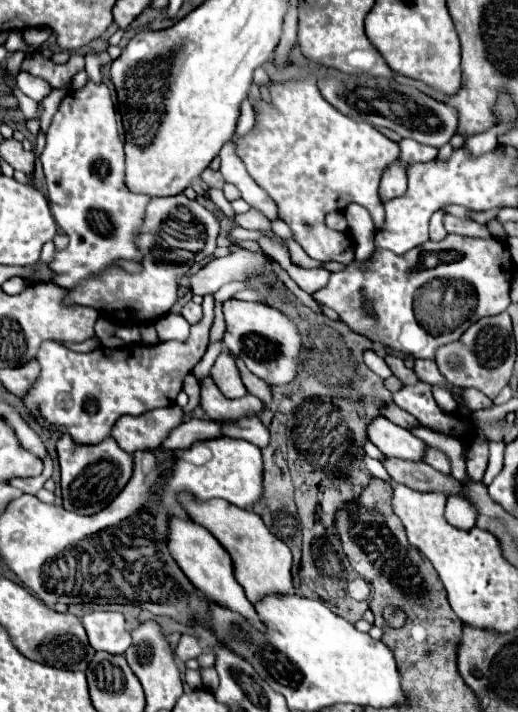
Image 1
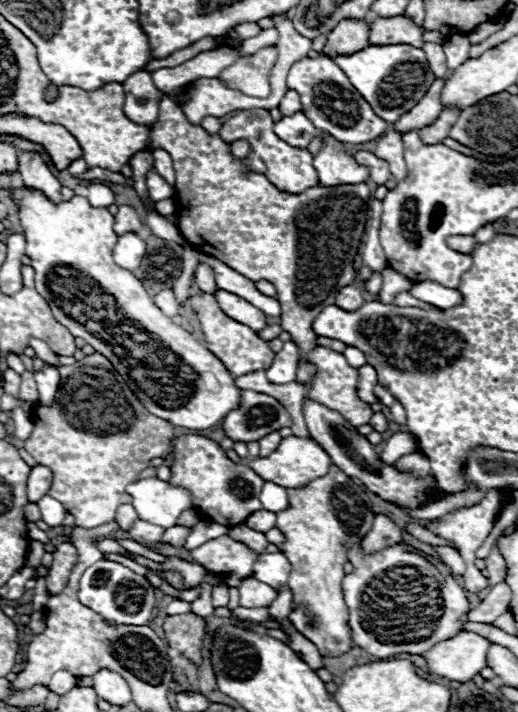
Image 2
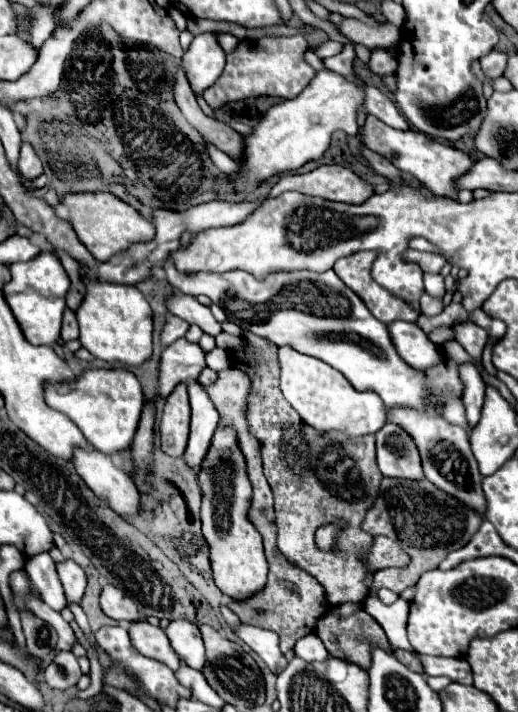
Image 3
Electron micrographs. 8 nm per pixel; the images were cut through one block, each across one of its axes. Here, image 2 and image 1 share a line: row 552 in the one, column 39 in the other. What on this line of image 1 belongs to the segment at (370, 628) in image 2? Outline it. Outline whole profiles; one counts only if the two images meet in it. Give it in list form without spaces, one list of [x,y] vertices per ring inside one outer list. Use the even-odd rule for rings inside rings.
[[[204,296],[202,308],[204,308],[204,316],[198,324],[194,324],[190,328],[190,338],[186,342],[172,340],[172,342],[162,342],[152,348],[148,348],[144,344],[128,344],[122,348],[104,348],[102,346],[102,348],[96,348],[94,352],[78,354],[78,352],[70,352],[60,342],[46,340],[36,354],[36,360],[40,364],[40,376],[34,382],[34,386],[28,390],[28,394],[24,398],[24,406],[32,412],[32,416],[42,418],[50,426],[54,426],[60,434],[70,434],[72,442],[76,442],[80,446],[98,444],[104,438],[108,438],[114,422],[124,414],[140,416],[154,408],[172,406],[176,402],[178,392],[182,390],[184,376],[194,370],[194,366],[200,362],[200,358],[204,356],[204,352],[208,348],[208,334],[210,334],[212,322],[214,322],[214,298]]]

